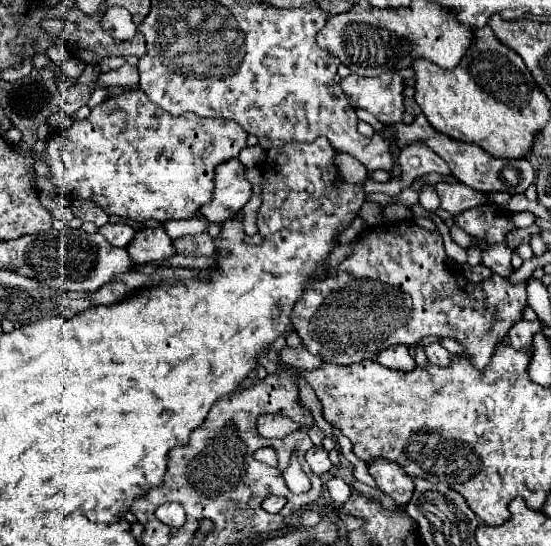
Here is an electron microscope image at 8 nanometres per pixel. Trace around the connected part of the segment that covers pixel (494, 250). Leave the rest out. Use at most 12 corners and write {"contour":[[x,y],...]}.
{"contour":[[494,243],[482,251],[480,263],[508,277],[510,247]]}

